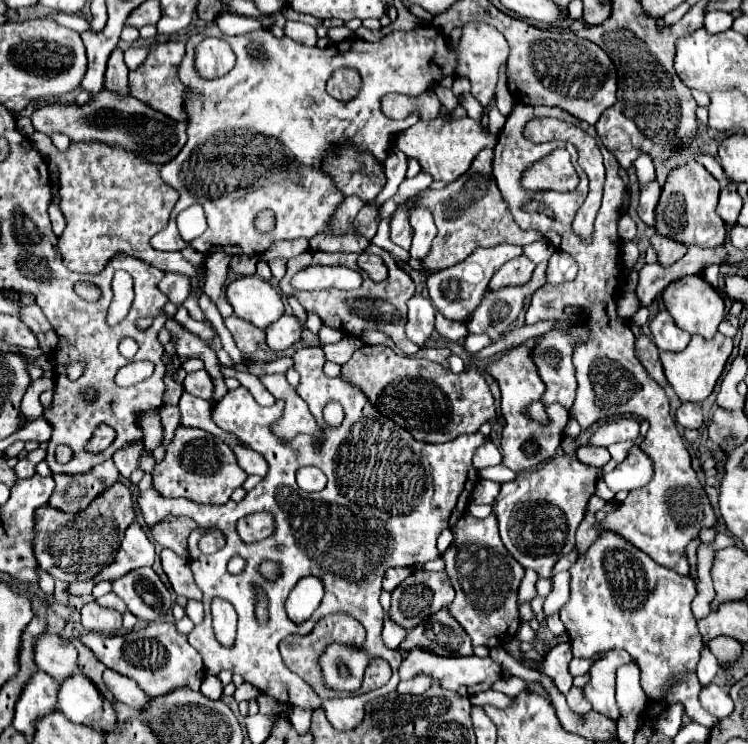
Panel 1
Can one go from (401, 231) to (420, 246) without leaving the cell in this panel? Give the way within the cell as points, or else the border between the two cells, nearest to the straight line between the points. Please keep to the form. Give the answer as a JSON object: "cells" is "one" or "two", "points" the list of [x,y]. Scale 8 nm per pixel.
{"cells":"two","points":[[409,250],[411,248],[411,242],[413,239],[413,229],[409,222],[410,211]]}

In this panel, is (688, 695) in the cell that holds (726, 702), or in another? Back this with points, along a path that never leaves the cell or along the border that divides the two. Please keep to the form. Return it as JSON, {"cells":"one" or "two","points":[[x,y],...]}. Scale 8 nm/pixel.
{"cells":"two","points":[[702,687],[702,690],[699,694],[700,705],[702,705],[702,707],[706,711],[708,711],[708,713],[715,715],[719,720]]}

